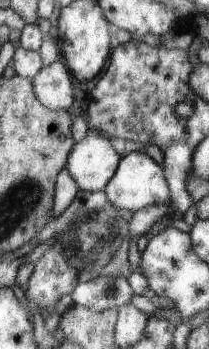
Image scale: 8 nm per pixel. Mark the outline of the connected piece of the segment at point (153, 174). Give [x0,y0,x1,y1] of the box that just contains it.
[103,152,173,212]

